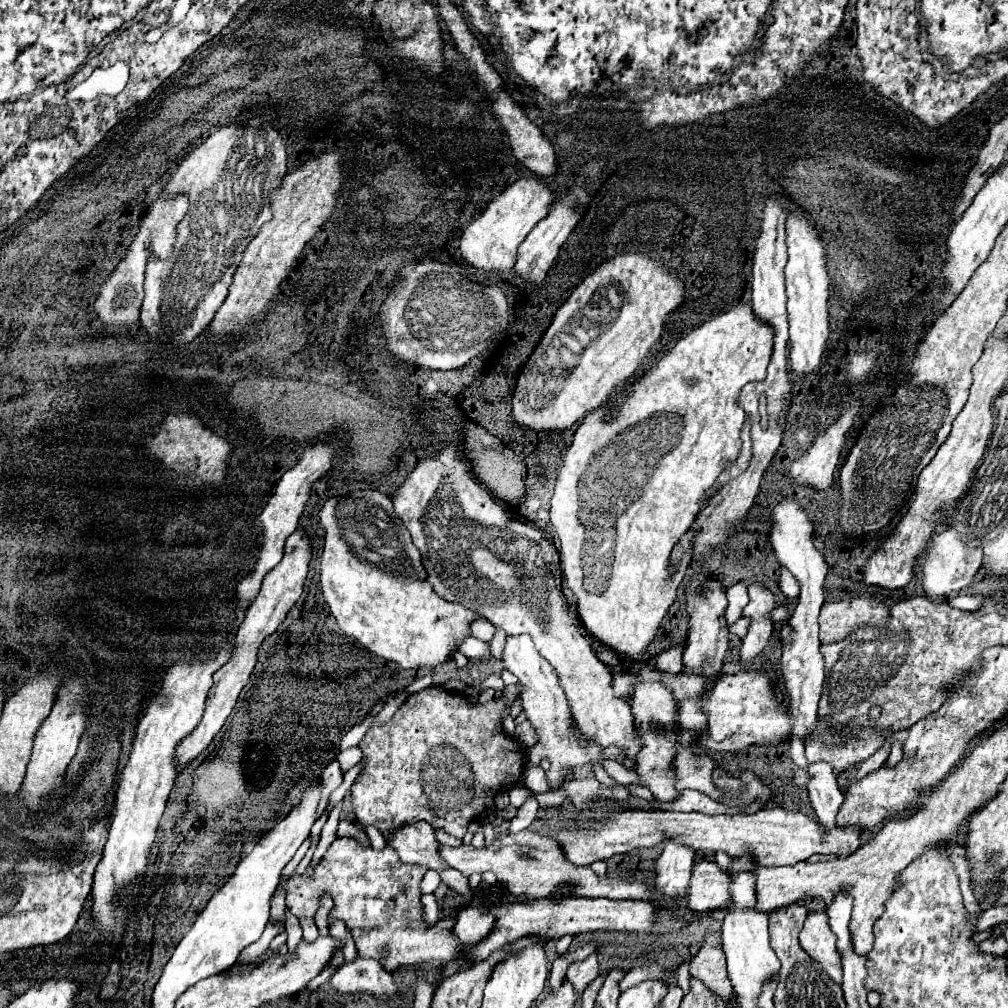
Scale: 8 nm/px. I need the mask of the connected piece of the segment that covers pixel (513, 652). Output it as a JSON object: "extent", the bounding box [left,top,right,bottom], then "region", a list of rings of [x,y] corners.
{"extent":[503,635,637,789],"region":[[[517,635],[517,637],[507,637],[507,647],[505,647],[505,655],[503,655],[503,665],[507,671],[511,671],[521,685],[521,701],[523,701],[523,711],[527,715],[527,719],[531,721],[531,725],[537,729],[539,733],[539,743],[527,751],[529,759],[527,759],[527,767],[539,767],[541,759],[549,759],[551,767],[545,773],[547,779],[555,785],[555,789],[559,787],[559,779],[563,775],[565,767],[575,767],[581,763],[597,763],[597,761],[617,761],[623,767],[635,771],[637,769],[637,761],[629,759],[621,747],[617,745],[609,745],[609,747],[599,747],[593,739],[587,739],[587,745],[581,745],[579,737],[575,739],[573,733],[573,715],[567,703],[567,697],[563,695],[563,691],[559,691],[559,683],[557,683],[557,675],[555,669],[535,651],[533,641],[529,635]]]}

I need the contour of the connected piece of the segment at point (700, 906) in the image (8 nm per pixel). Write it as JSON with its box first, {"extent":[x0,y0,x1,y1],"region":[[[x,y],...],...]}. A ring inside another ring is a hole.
{"extent":[691,861,731,911],"region":[[[701,861],[693,869],[691,885],[691,909],[711,911],[715,907],[731,903],[729,897],[729,875],[719,869],[713,861]]]}

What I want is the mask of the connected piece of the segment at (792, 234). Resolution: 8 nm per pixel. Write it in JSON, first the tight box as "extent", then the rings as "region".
{"extent":[785,211,829,375],"region":[[[793,211],[787,221],[787,247],[789,261],[785,267],[787,279],[787,311],[789,311],[789,343],[791,343],[791,371],[793,375],[809,375],[819,367],[825,343],[829,337],[829,317],[827,317],[827,297],[829,297],[829,275],[825,265],[823,243],[815,229],[809,225],[807,217]]]}

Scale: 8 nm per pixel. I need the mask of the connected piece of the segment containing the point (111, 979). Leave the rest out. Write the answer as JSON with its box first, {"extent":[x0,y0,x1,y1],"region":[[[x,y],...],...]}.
{"extent":[101,961,119,1001],"region":[[[115,961],[115,963],[111,965],[111,969],[109,969],[109,977],[105,979],[105,983],[103,983],[103,987],[101,987],[101,999],[103,999],[103,1001],[109,1001],[109,999],[115,995],[117,985],[119,985],[119,963]]]}

